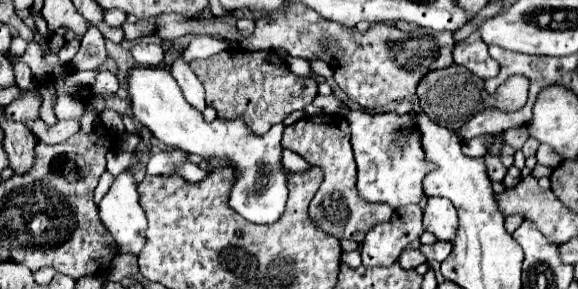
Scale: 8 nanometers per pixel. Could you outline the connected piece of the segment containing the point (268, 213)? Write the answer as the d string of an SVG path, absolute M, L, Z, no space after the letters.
M150 66L130 68L128 74L126 74L126 90L128 90L130 100L132 100L132 114L134 114L134 118L142 126L146 126L160 142L164 142L166 146L182 148L188 154L200 154L202 158L226 158L226 160L230 160L236 166L240 176L238 176L236 184L232 186L230 206L240 216L244 216L250 222L256 222L256 224L272 224L272 222L276 222L284 214L286 196L288 196L286 172L284 172L284 168L280 164L280 152L282 152L280 138L282 138L282 132L286 128L284 124L272 126L264 136L254 136L252 132L248 132L248 128L246 128L246 124L242 120L214 120L212 124L206 124L202 114L184 100L184 96L180 92L174 76L170 74L170 70L160 68L160 66L158 68L150 68Z

